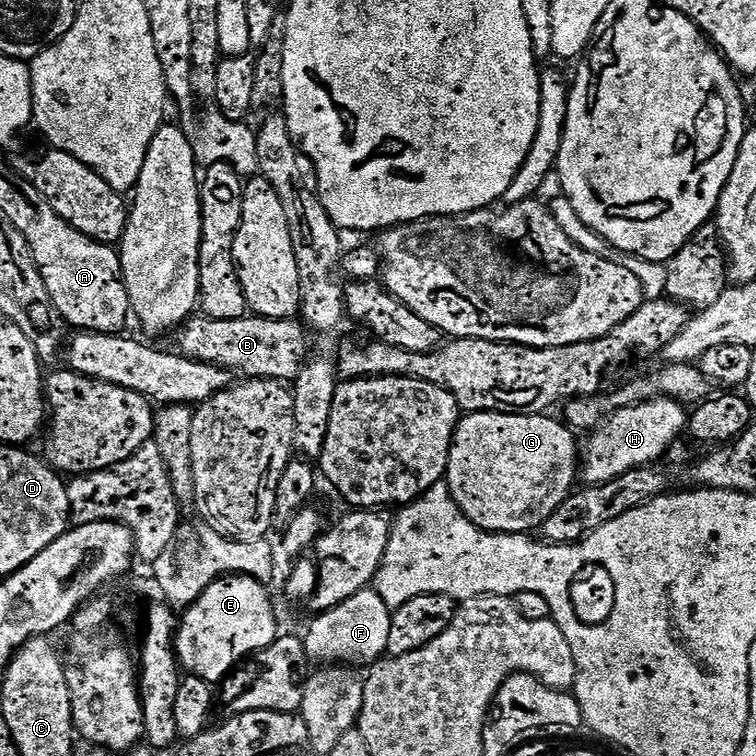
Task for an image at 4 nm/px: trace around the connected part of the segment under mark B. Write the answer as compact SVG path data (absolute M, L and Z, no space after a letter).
M196 314L184 321L174 339L180 343L179 355L188 360L213 364L233 374L241 372L244 378L292 382L297 376L299 360L308 352L304 332L305 325L296 318L275 320L245 314L236 320L212 320L209 316Z

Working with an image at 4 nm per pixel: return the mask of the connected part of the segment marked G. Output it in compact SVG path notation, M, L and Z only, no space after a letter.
M474 412L456 425L446 483L452 501L475 528L493 534L535 533L562 506L564 499L572 495L578 484L577 433L557 417L556 420L552 414L514 416L510 412Z

